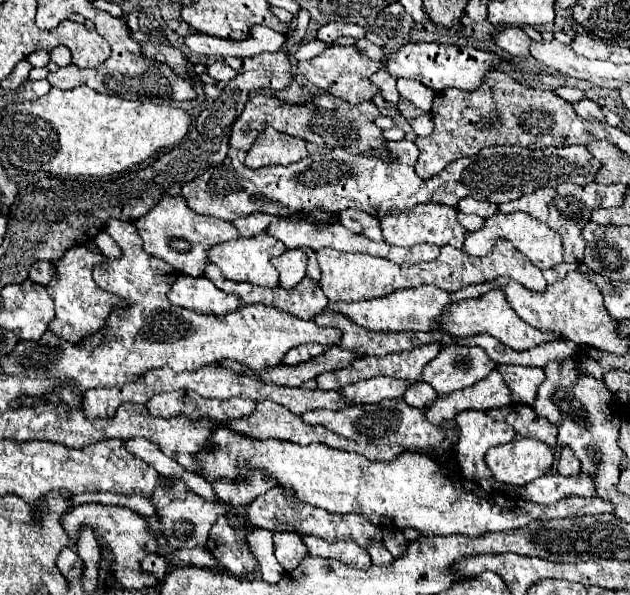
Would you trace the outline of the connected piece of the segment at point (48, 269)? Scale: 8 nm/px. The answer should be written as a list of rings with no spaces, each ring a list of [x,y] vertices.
[[[36,261],[36,263],[30,267],[28,277],[30,277],[34,283],[46,285],[46,283],[54,277],[54,267],[52,267],[50,261]]]

